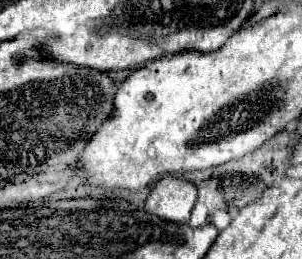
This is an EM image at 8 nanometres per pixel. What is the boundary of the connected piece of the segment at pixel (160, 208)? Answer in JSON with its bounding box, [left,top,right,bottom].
[145,176,197,222]

